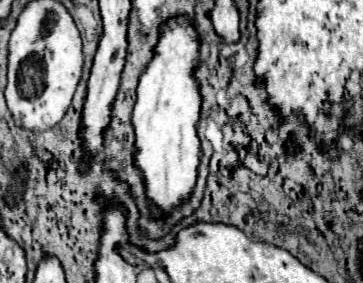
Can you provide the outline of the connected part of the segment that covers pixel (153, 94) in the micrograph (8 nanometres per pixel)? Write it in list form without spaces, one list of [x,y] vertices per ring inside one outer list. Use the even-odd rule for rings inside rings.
[[[178,16],[164,22],[160,40],[156,46],[156,54],[138,82],[138,90],[136,90],[138,98],[132,114],[132,124],[136,132],[136,166],[142,170],[146,178],[148,198],[152,202],[152,210],[156,216],[168,214],[174,206],[182,204],[190,196],[196,184],[196,174],[200,164],[200,140],[196,134],[196,124],[200,118],[202,100],[200,100],[198,84],[192,74],[198,64],[198,48],[200,48],[200,38],[196,28],[190,22],[190,16]]]

